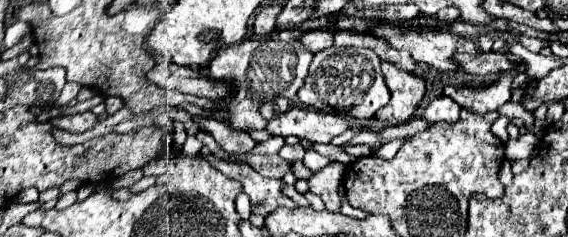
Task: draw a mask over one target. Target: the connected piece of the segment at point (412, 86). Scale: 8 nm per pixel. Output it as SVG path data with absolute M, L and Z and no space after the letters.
M382 62L382 74L392 100L388 106L380 108L374 118L384 126L400 126L412 122L416 108L420 106L426 92L424 82L420 82L420 78L412 78L412 74L408 72L396 70L396 66L388 62Z

